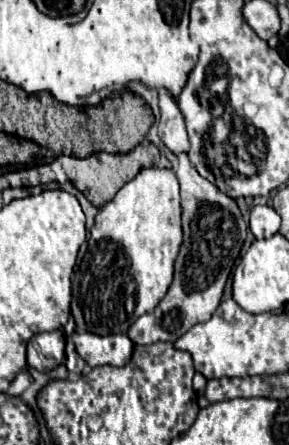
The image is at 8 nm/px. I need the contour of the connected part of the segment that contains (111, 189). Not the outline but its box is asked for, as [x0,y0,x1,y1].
[56,143,160,207]

